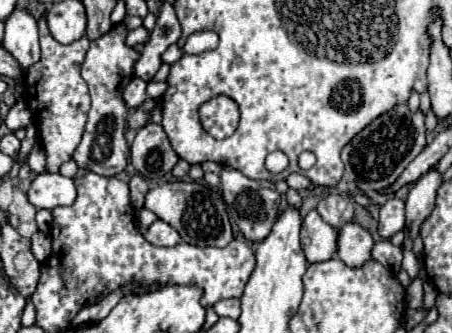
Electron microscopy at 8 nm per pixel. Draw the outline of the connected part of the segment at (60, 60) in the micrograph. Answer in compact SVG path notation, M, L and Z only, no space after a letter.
M41 18L39 22L39 38L41 38L41 60L33 64L25 76L27 106L39 128L41 146L47 154L47 172L57 172L59 166L67 162L73 156L75 148L79 146L89 112L89 90L79 74L81 62L89 48L89 40L83 36L71 44L59 44L49 34L45 18Z

